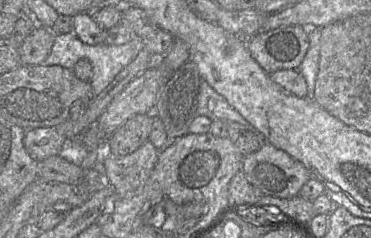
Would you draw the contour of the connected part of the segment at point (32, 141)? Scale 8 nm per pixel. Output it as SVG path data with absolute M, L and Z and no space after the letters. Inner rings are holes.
M56 128L28 129L24 135L24 146L29 155L40 162L48 157L59 155L65 136Z

